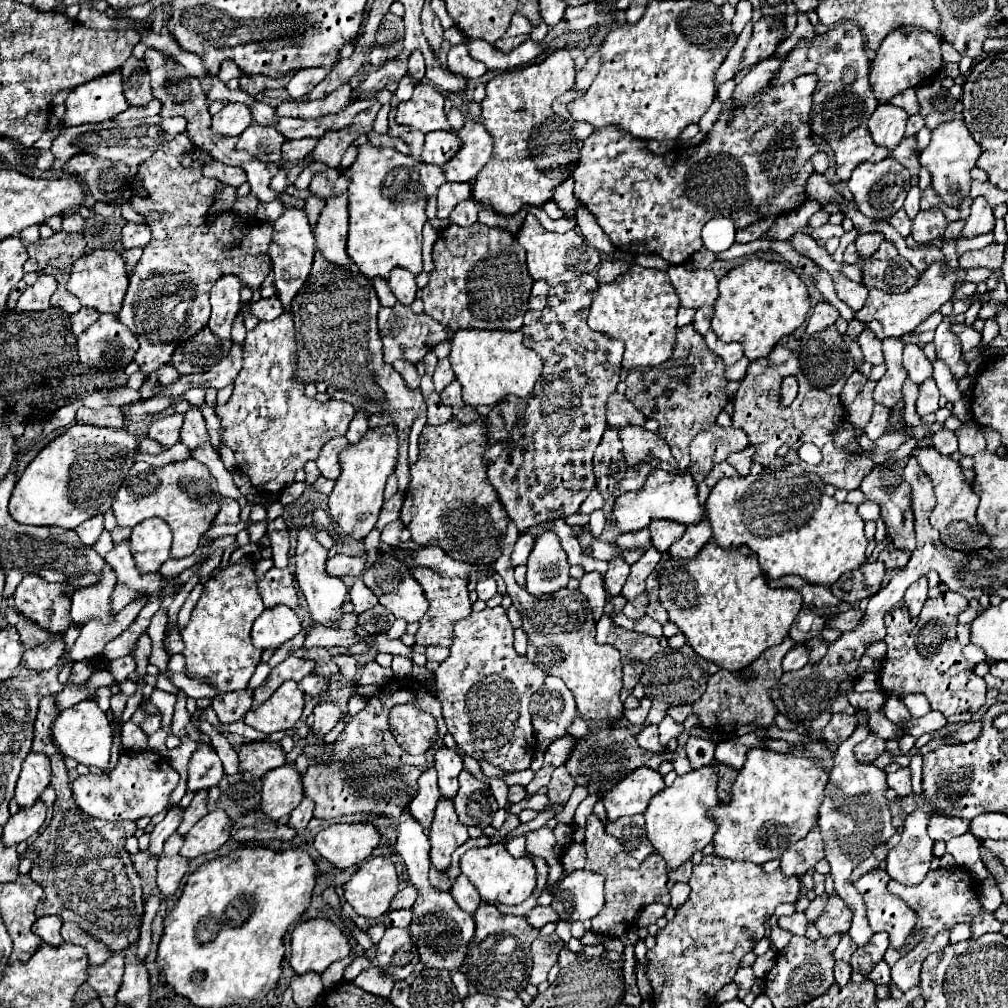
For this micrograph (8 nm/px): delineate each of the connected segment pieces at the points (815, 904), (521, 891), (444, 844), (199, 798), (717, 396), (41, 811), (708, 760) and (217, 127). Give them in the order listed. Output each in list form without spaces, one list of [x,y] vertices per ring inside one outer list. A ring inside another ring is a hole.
[[[823,893],[823,895],[819,895],[819,897],[815,897],[815,899],[811,901],[809,909],[805,911],[805,915],[807,915],[807,919],[811,919],[811,923],[823,913],[823,909],[825,909],[825,905],[827,905],[827,899],[829,899],[829,895]]]
[[[503,843],[487,845],[481,849],[469,849],[461,857],[461,873],[479,889],[481,899],[487,903],[505,903],[505,905],[519,905],[527,897],[533,895],[537,887],[537,873],[531,857],[515,859],[509,855]]]
[[[439,799],[435,809],[435,819],[429,829],[429,841],[431,841],[431,863],[439,871],[447,871],[451,865],[453,851],[463,845],[469,839],[467,827],[459,823],[453,801]]]
[[[197,791],[195,793],[195,797],[193,797],[193,801],[191,801],[191,805],[185,809],[185,813],[183,813],[183,823],[179,825],[179,829],[177,829],[177,833],[179,835],[187,835],[189,833],[189,829],[201,819],[201,817],[205,817],[207,815],[207,791]]]
[[[691,325],[681,329],[675,357],[675,369],[635,369],[627,375],[627,399],[647,417],[659,421],[659,435],[671,447],[671,453],[677,461],[677,469],[685,469],[689,465],[689,443],[699,433],[709,429],[717,415],[723,411],[723,405],[729,401],[725,387],[725,365],[723,361],[705,347],[703,335],[699,335]],[[687,331],[687,335],[683,335]]]
[[[41,799],[33,807],[21,809],[7,821],[7,825],[3,829],[3,843],[17,845],[17,843],[29,839],[33,833],[37,833],[41,829],[41,825],[45,823],[45,817],[47,817],[47,809]]]
[[[691,735],[687,739],[685,747],[687,747],[687,755],[689,755],[689,761],[691,761],[693,769],[699,769],[699,767],[705,767],[705,765],[713,763],[713,753],[715,753],[715,743],[713,741]]]
[[[227,103],[217,115],[213,115],[211,129],[221,137],[237,137],[253,123],[251,111],[243,103]]]

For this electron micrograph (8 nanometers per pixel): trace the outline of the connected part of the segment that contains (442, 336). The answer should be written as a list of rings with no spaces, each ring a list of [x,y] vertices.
[[[397,303],[395,307],[381,307],[379,309],[379,335],[383,339],[385,363],[393,363],[397,359],[417,363],[425,357],[425,353],[429,353],[433,349],[433,345],[437,345],[449,337],[449,333],[445,331],[445,327],[439,321],[431,319],[425,313],[417,315],[409,307],[403,307],[401,303]]]

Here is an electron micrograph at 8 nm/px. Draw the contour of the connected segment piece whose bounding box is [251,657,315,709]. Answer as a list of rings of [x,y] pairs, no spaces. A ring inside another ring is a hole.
[[[287,657],[283,663],[279,663],[277,667],[273,667],[271,675],[261,683],[261,687],[257,687],[253,691],[253,707],[259,707],[263,701],[267,701],[279,685],[283,685],[283,681],[301,681],[303,677],[307,677],[311,671],[313,671],[315,663],[313,661],[305,661],[305,659],[299,659],[299,657]]]

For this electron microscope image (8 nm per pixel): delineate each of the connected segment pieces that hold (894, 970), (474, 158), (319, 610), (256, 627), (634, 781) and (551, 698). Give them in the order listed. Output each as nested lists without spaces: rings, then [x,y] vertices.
[[[943,931],[939,935],[935,935],[933,939],[923,939],[913,951],[909,951],[907,955],[903,955],[893,967],[891,967],[891,981],[901,989],[901,991],[909,991],[909,987],[919,983],[919,973],[921,973],[921,965],[925,961],[925,957],[929,957],[931,953],[941,951],[949,941],[949,931]]]
[[[467,119],[463,129],[457,131],[457,137],[463,141],[461,149],[455,153],[455,159],[445,163],[441,171],[445,173],[447,181],[455,183],[471,183],[475,181],[481,167],[487,163],[493,147],[491,135],[487,135],[487,129],[483,123]]]
[[[301,527],[297,533],[297,549],[295,549],[295,569],[293,569],[293,577],[297,581],[297,587],[301,589],[301,593],[305,595],[307,603],[309,603],[309,611],[315,623],[321,623],[325,627],[333,627],[333,619],[337,619],[341,623],[343,631],[355,629],[357,625],[357,615],[355,613],[343,613],[343,605],[347,599],[347,587],[341,579],[329,577],[323,567],[325,561],[329,557],[329,551],[315,539],[315,533],[309,531],[307,527]]]
[[[275,605],[265,609],[253,623],[251,641],[255,647],[269,649],[281,647],[303,629],[303,619],[287,605]]]
[[[639,767],[639,771],[627,775],[617,787],[613,787],[611,795],[603,797],[609,821],[617,821],[623,815],[645,813],[649,799],[663,789],[665,783],[659,771]]]
[[[547,675],[541,689],[531,699],[531,715],[539,743],[543,739],[563,737],[577,715],[575,697],[559,677]]]

